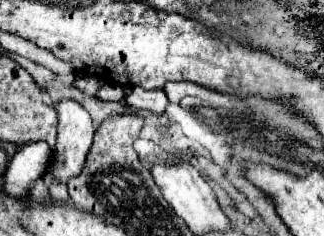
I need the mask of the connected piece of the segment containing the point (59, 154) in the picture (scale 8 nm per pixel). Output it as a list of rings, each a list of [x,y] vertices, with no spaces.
[[[61,99],[55,105],[59,115],[57,143],[55,143],[55,163],[49,173],[55,183],[69,183],[77,177],[85,165],[87,153],[93,145],[93,123],[89,113],[73,99]]]

